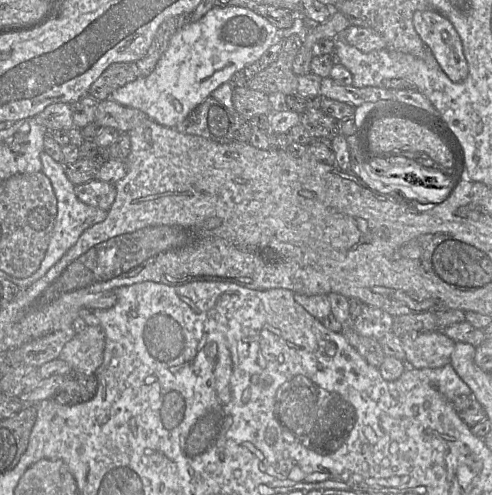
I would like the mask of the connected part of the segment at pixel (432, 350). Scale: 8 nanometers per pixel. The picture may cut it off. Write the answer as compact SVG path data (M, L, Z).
M441 330L403 336L400 340L408 368L415 369L435 369L448 365L455 346L455 342Z

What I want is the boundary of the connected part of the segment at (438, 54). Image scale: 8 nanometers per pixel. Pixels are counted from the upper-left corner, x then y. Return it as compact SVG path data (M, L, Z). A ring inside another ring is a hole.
M426 10L416 11L413 23L449 79L464 81L469 74L469 66L461 38L451 21L436 10Z

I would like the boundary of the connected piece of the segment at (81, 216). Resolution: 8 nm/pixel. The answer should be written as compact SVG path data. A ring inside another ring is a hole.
M44 151L41 152L40 159L42 162L42 172L51 181L54 193L57 198L57 217L54 225L54 231L50 238L49 246L39 269L27 278L19 279L12 276L10 278L10 281L15 283L21 290L31 286L38 279L43 277L48 272L48 270L54 266L63 257L63 255L77 242L81 234L86 229L104 221L107 218L109 212L85 204L78 199L75 192L76 186L67 177L64 164L56 162Z

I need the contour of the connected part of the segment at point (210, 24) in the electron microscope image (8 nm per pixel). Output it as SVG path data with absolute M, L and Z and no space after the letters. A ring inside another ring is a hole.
M213 7L200 20L186 23L171 36L168 47L149 75L140 76L114 90L109 99L120 105L142 111L150 120L160 125L175 128L215 89L229 82L237 71L256 62L279 39L279 36L280 30L259 15L255 8Z

